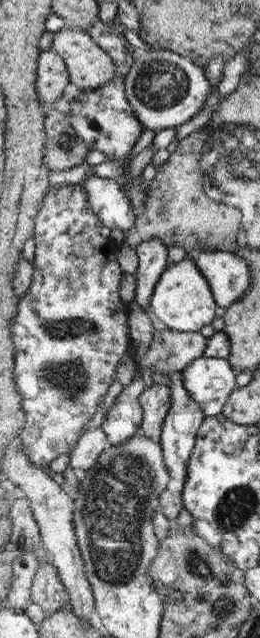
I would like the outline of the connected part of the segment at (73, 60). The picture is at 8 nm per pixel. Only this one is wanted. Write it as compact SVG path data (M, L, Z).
M67 26L54 36L52 49L66 59L72 83L81 90L99 90L109 86L109 83L118 78L118 63L115 58L94 40L89 31Z

